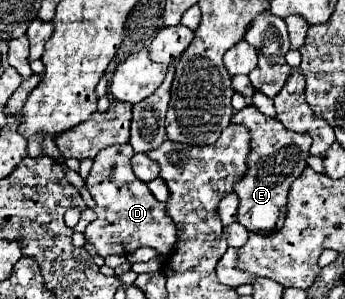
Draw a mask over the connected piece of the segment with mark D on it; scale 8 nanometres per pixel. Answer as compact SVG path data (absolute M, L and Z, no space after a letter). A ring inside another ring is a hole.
M115 144L103 148L93 162L93 168L85 180L85 186L95 200L97 218L85 228L83 236L97 248L99 256L131 254L141 246L155 248L161 256L167 256L175 242L175 222L169 218L165 204L159 202L145 182L141 182L131 170L133 148L129 144Z

